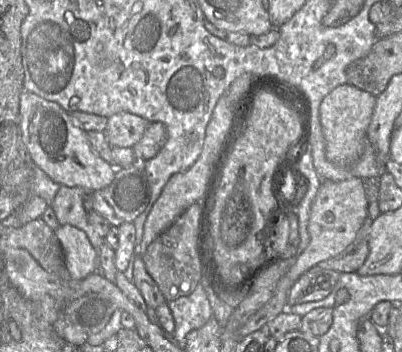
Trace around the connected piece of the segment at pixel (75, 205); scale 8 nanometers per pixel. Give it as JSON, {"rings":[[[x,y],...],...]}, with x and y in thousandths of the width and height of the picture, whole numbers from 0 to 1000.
{"rings":[[[152,526],[129,568],[127,585],[149,639],[174,636],[204,651],[216,665],[241,716],[234,770],[259,787],[261,773],[251,759],[244,719],[261,676],[251,673],[219,631],[216,599],[206,585],[206,545],[209,537],[199,531]]]}

